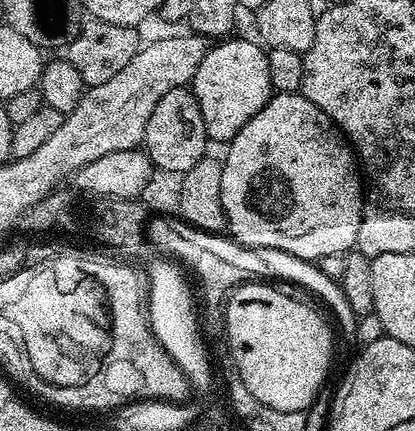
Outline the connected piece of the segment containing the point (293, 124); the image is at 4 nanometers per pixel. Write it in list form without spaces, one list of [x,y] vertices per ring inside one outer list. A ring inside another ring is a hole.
[[[276,92],[271,100],[238,130],[238,134],[227,145],[228,153],[222,156],[224,169],[222,170],[222,210],[226,221],[227,231],[232,240],[240,245],[254,249],[273,248],[274,250],[284,250],[287,254],[297,255],[304,260],[318,262],[326,254],[345,254],[353,251],[356,247],[358,238],[358,226],[360,225],[360,216],[364,212],[364,197],[362,191],[362,172],[358,167],[357,157],[354,155],[354,149],[347,140],[344,139],[339,128],[332,123],[332,119],[314,102],[310,102],[300,92]]]

